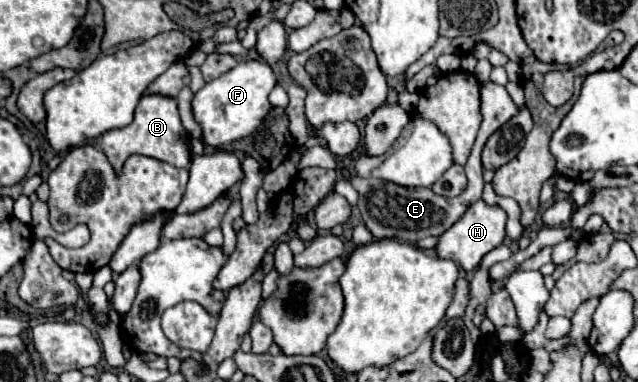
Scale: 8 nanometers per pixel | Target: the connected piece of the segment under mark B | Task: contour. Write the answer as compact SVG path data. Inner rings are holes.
M146 94L140 98L134 120L126 128L110 130L100 138L100 150L108 156L114 172L122 172L122 164L130 154L144 154L150 158L158 158L162 162L168 162L178 168L190 166L190 148L188 148L188 136L180 124L178 108L174 98L158 96L158 94Z

